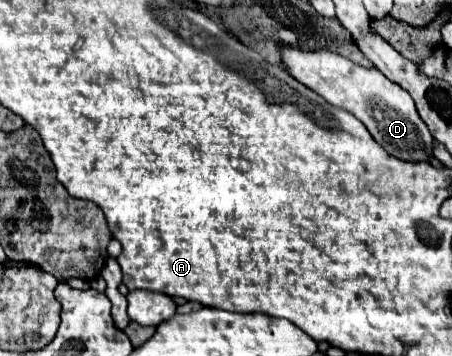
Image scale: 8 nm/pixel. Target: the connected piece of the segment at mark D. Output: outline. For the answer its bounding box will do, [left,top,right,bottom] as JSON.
[280,45,432,161]

